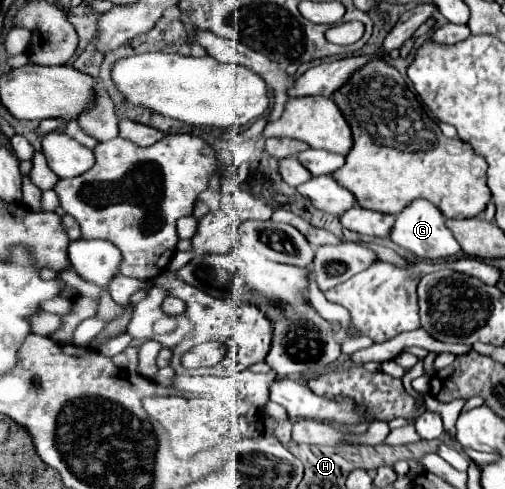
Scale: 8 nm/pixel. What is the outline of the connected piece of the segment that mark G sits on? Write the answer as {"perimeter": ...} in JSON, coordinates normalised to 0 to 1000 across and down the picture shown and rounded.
{"perimeter":[[[826,405],[826,409],[810,413],[782,442],[782,458],[774,462],[770,491],[782,495],[786,503],[802,507],[802,511],[814,511],[818,519],[826,519],[834,528],[881,528],[881,524],[897,524],[897,519],[913,515],[905,491],[881,466],[881,442],[853,413],[846,413],[838,405]]]}

